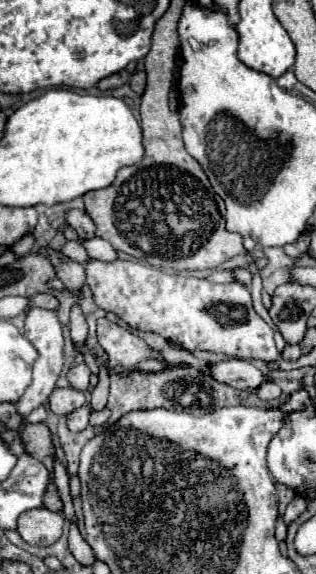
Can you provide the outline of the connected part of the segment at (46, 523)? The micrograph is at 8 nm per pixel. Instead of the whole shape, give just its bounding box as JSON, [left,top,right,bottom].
[17,508,63,546]

